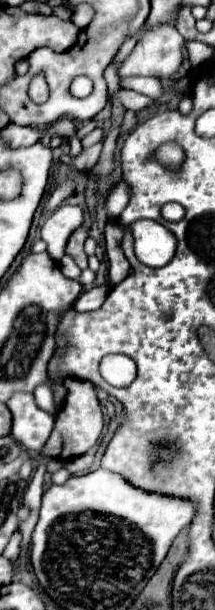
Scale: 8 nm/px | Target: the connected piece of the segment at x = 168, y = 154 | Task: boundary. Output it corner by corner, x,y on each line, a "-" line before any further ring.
167,142
163,146
159,146
153,154
153,160
157,160
159,164
163,164
169,170
179,170
183,160
185,160
185,152
179,144
175,142

